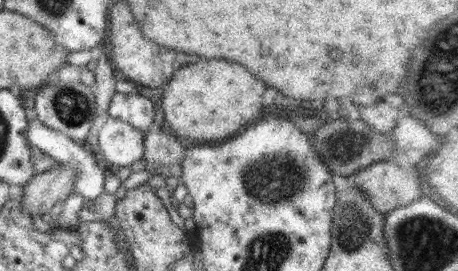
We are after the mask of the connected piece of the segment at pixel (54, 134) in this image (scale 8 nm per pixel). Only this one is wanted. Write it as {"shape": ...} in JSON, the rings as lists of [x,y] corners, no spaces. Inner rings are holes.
{"shape":[[[31,113],[28,122],[28,141],[35,150],[43,150],[51,158],[55,158],[57,162],[69,163],[77,171],[74,190],[75,193],[83,196],[84,199],[95,201],[97,196],[101,196],[105,192],[104,182],[110,170],[99,162],[98,156],[86,143],[77,142],[69,138],[66,134],[45,126]]]}

